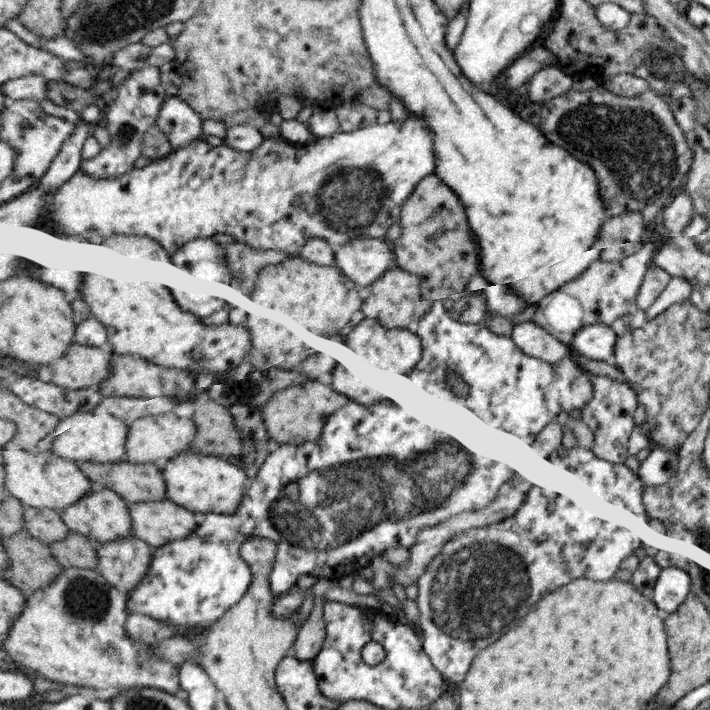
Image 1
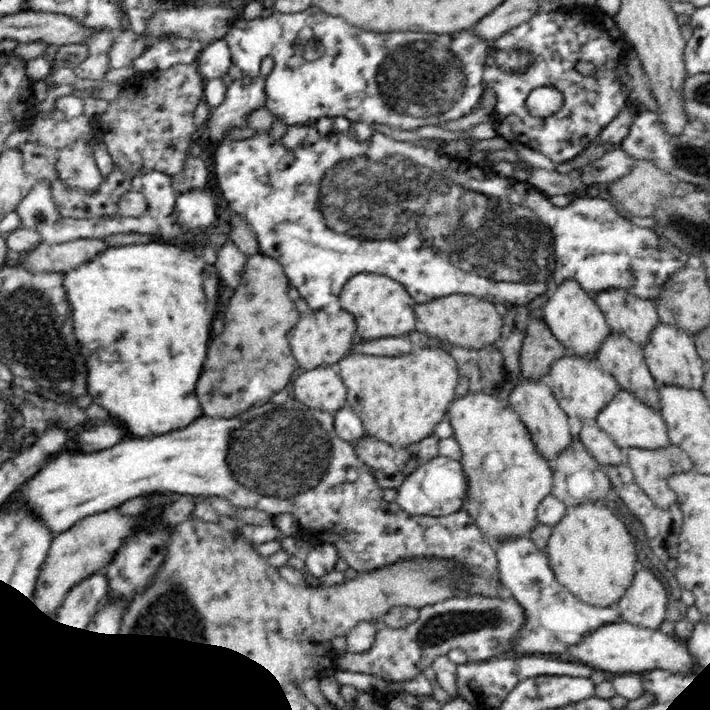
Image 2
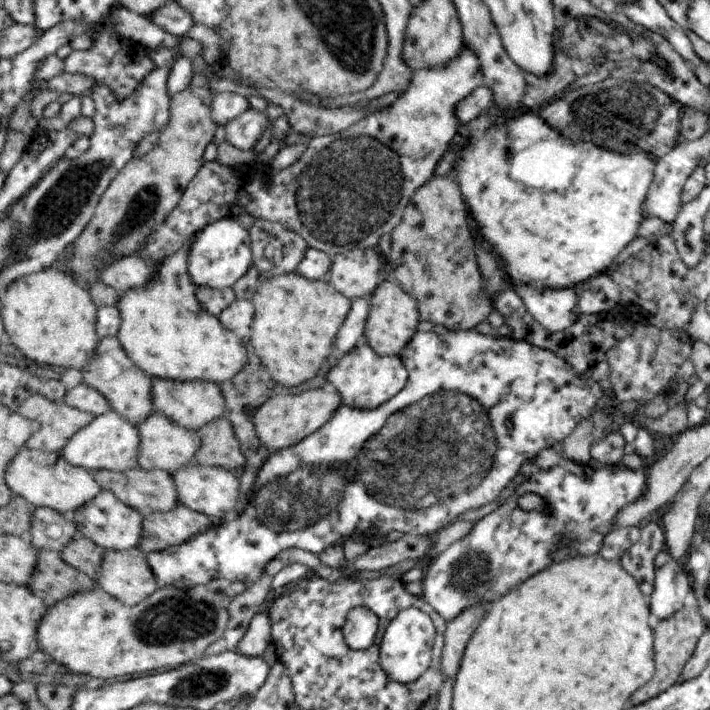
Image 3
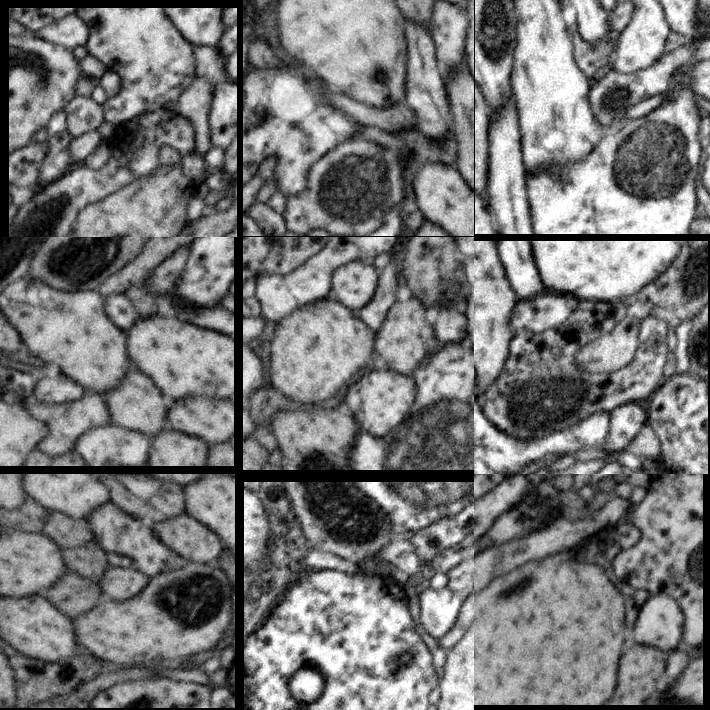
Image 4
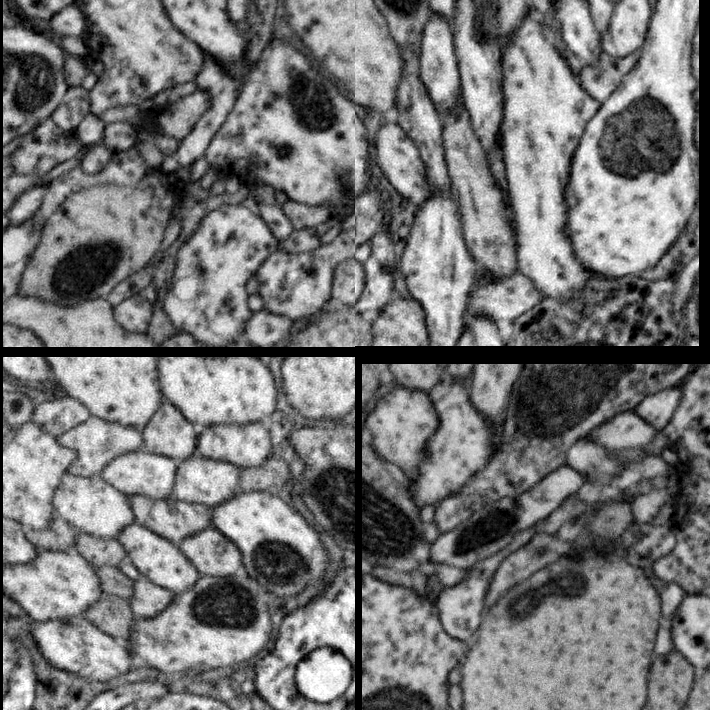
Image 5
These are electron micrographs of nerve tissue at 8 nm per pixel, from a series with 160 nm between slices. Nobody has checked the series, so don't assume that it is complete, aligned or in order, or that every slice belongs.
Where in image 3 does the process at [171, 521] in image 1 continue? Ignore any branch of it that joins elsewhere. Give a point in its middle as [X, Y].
[163, 530]

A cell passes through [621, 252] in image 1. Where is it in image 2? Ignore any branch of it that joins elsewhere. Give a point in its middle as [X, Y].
[62, 258]

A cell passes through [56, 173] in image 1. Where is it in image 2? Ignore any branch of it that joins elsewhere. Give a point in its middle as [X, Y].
[555, 617]

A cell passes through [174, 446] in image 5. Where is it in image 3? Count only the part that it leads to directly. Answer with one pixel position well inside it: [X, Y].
[112, 372]

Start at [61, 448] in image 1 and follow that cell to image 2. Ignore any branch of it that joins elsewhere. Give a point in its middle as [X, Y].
[628, 420]

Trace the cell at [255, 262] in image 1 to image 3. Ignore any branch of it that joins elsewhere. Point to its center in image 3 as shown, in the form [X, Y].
[277, 251]

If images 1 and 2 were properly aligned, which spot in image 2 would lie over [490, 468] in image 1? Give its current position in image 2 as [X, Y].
[336, 168]

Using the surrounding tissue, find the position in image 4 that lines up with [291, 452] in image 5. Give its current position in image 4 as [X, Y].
[284, 446]

